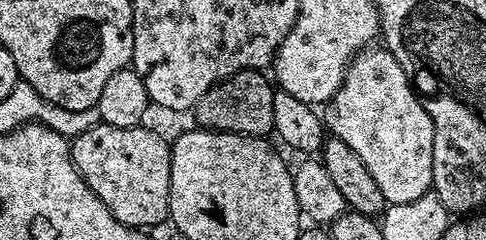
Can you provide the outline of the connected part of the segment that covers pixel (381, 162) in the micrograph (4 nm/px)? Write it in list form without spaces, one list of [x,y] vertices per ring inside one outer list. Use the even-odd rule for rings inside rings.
[[[371,46],[362,49],[346,70],[346,77],[324,108],[324,124],[330,136],[348,142],[360,157],[360,162],[368,166],[368,174],[376,181],[376,186],[384,193],[387,205],[416,202],[416,198],[427,195],[432,188],[432,150],[434,149],[434,123],[424,110],[422,101],[414,91],[410,77],[396,62],[393,54],[385,46]]]

